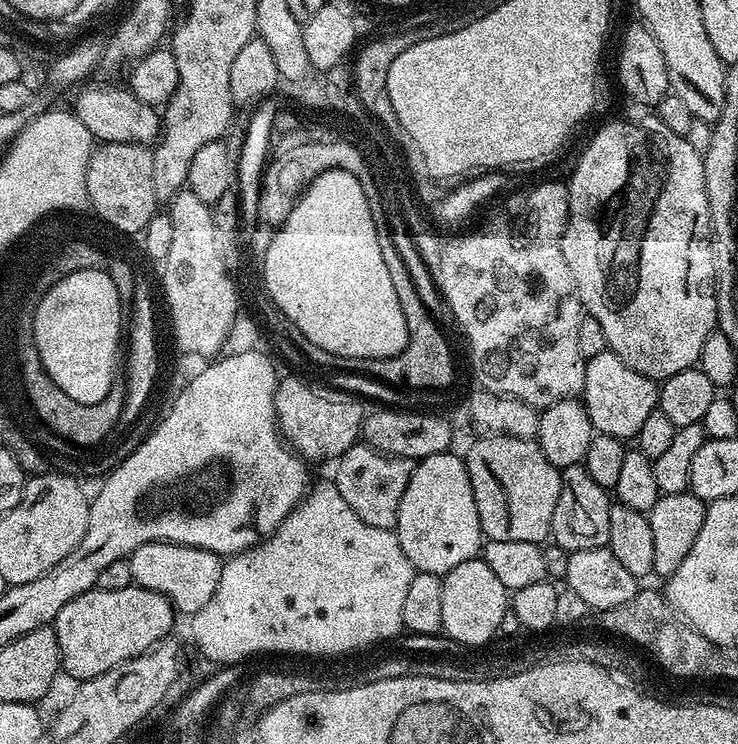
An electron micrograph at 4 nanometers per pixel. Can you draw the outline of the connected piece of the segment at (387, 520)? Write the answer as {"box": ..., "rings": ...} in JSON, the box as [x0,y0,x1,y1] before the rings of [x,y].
{"box":[334,442,413,529],"rings":[[[358,442],[335,461],[334,482],[338,486],[338,494],[346,498],[350,510],[354,510],[354,514],[358,514],[362,522],[379,528],[395,529],[398,506],[402,502],[402,494],[406,494],[413,467],[413,461],[404,460],[400,456],[384,456],[381,452],[369,448],[367,444]]]}

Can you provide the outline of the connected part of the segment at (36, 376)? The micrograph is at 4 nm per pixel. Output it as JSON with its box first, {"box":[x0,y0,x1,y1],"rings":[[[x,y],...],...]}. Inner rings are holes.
{"box":[23,346,125,448],"rings":[[[34,346],[29,352],[23,352],[23,359],[24,376],[32,400],[35,401],[35,406],[39,409],[41,416],[52,424],[51,429],[55,429],[61,441],[69,440],[72,444],[81,444],[82,447],[88,448],[91,444],[102,443],[112,431],[117,430],[125,397],[123,387],[113,386],[106,394],[106,398],[102,398],[102,402],[93,404],[74,402],[74,398],[70,398],[70,394],[66,394],[66,390],[62,390],[54,382],[54,378],[50,378],[50,374],[46,374],[46,366],[42,366],[42,358]]]}

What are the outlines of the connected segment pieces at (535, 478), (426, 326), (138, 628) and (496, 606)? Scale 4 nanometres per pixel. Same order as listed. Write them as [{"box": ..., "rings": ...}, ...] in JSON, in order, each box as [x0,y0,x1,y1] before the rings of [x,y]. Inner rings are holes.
[{"box":[466,435,560,545],"rings":[[[481,435],[473,442],[466,457],[470,486],[474,490],[474,506],[478,506],[481,533],[492,528],[492,476],[504,495],[508,507],[508,525],[503,535],[514,542],[530,542],[543,545],[549,539],[554,518],[554,506],[558,506],[560,493],[560,469],[555,468],[542,454],[536,440],[510,438],[509,436]]]},{"box":[350,223,457,390],"rings":[[[387,223],[376,225],[378,247],[382,249],[382,258],[386,261],[386,270],[390,270],[390,282],[394,282],[394,291],[398,293],[398,302],[402,302],[402,314],[406,318],[408,345],[397,356],[385,360],[350,360],[350,365],[365,368],[375,372],[375,379],[387,385],[399,386],[404,390],[415,390],[419,385],[446,384],[452,375],[452,369],[457,361],[452,356],[452,348],[448,345],[445,329],[436,323],[426,310],[422,298],[418,298],[418,290],[414,287],[414,278],[410,278],[410,270],[406,270],[406,262],[402,262],[402,254],[392,241],[392,235]],[[409,388],[409,389],[408,389]]]},{"box":[54,586,174,682],"rings":[[[139,586],[122,590],[93,588],[82,594],[62,610],[58,610],[54,627],[60,651],[60,667],[65,673],[83,682],[100,676],[124,660],[132,660],[155,648],[169,635],[174,609],[172,603],[154,590]]]},{"box":[442,558,510,649],"rings":[[[483,558],[467,560],[462,566],[454,566],[443,577],[442,586],[442,632],[445,637],[478,649],[478,642],[485,640],[494,628],[499,628],[502,614],[510,606],[508,589],[498,582],[498,578],[486,566]]]}]

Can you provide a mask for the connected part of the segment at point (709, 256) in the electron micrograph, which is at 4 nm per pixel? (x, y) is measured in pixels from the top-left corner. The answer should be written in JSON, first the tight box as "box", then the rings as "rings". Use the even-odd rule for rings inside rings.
{"box":[558,118,717,382],"rings":[[[652,118],[649,124],[604,124],[592,136],[592,141],[584,148],[572,180],[567,181],[570,198],[568,225],[558,243],[566,262],[570,265],[570,274],[574,274],[574,286],[580,295],[580,303],[587,315],[598,318],[598,323],[606,334],[609,349],[643,376],[663,382],[687,368],[695,368],[700,363],[702,345],[712,332],[717,331],[716,322],[716,251],[712,248],[712,219],[710,206],[706,198],[706,178],[704,177],[704,157],[701,149],[690,146],[686,136],[674,134],[659,119]]]}

